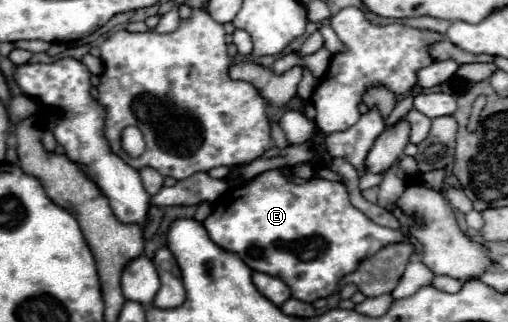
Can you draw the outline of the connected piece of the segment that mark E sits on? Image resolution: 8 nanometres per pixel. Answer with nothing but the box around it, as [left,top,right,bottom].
[204,170,408,302]

